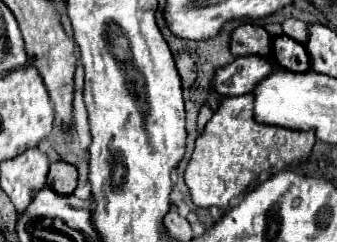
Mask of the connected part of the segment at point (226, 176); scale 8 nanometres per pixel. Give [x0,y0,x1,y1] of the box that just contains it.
[184,94,316,208]

